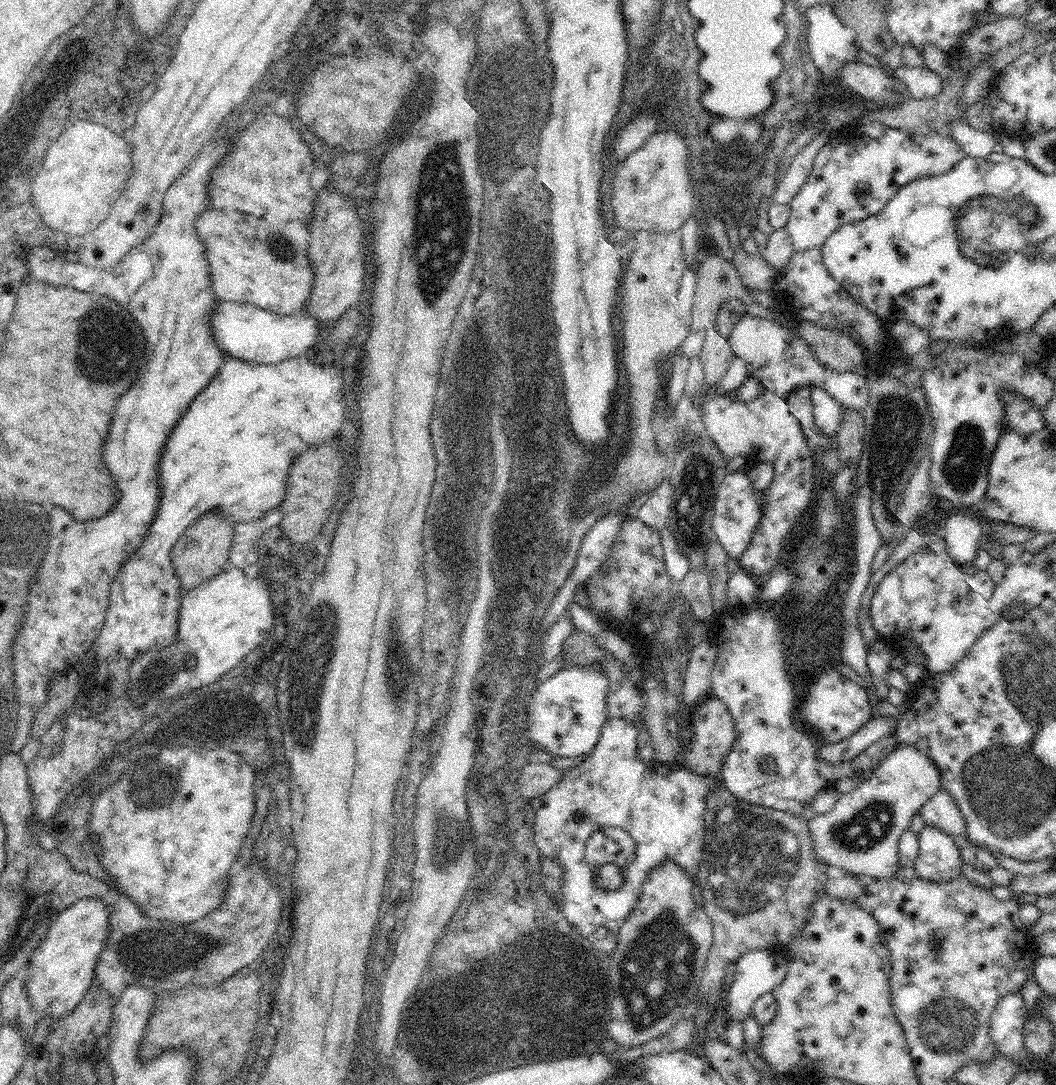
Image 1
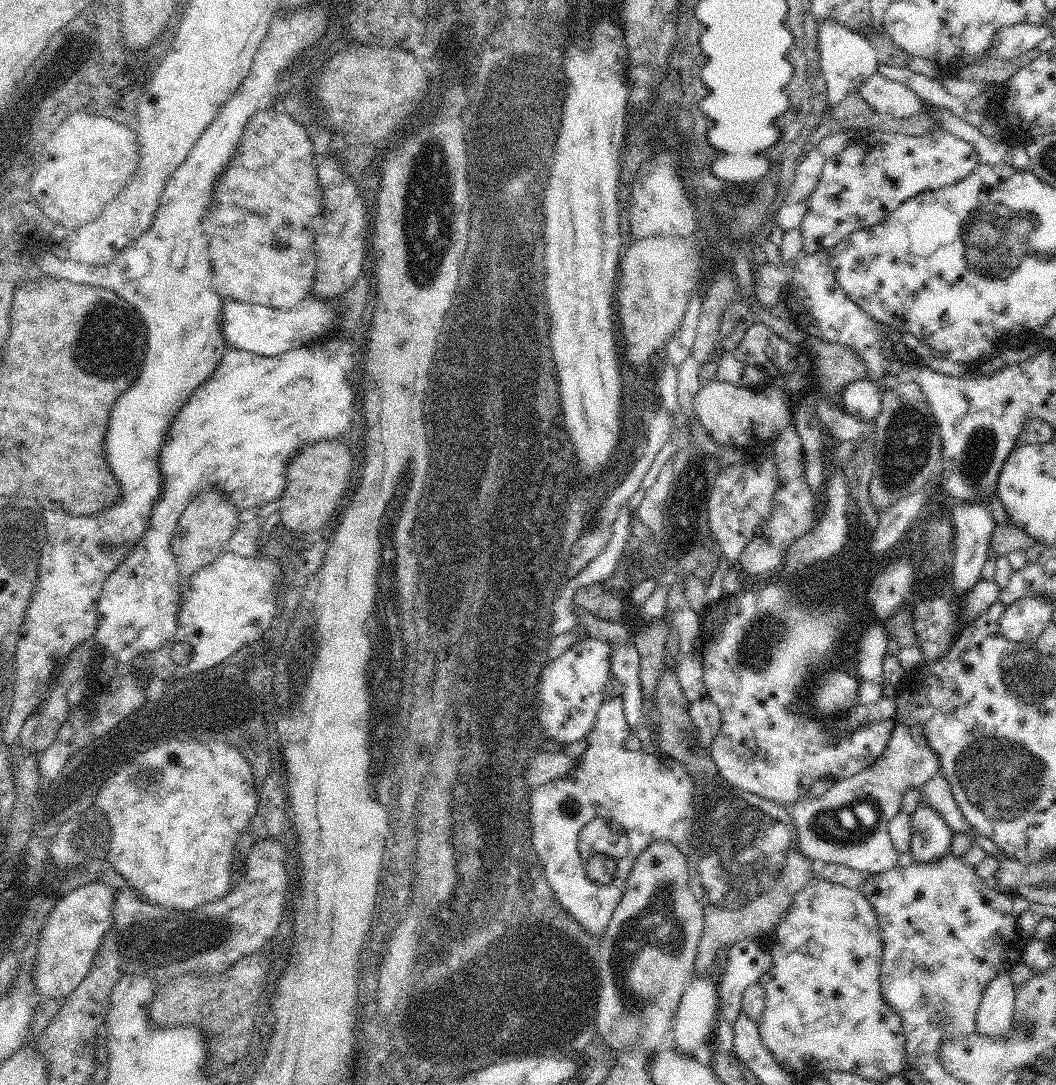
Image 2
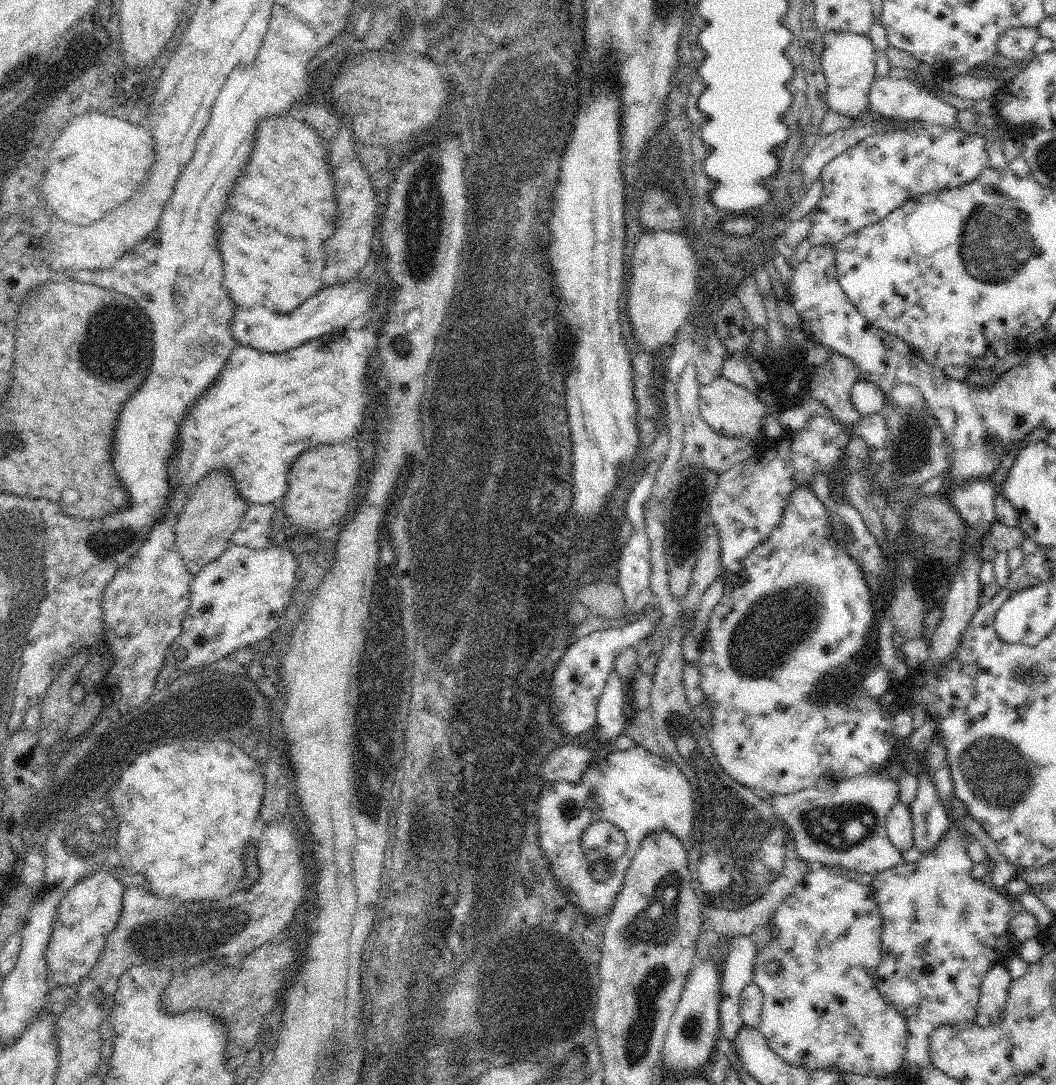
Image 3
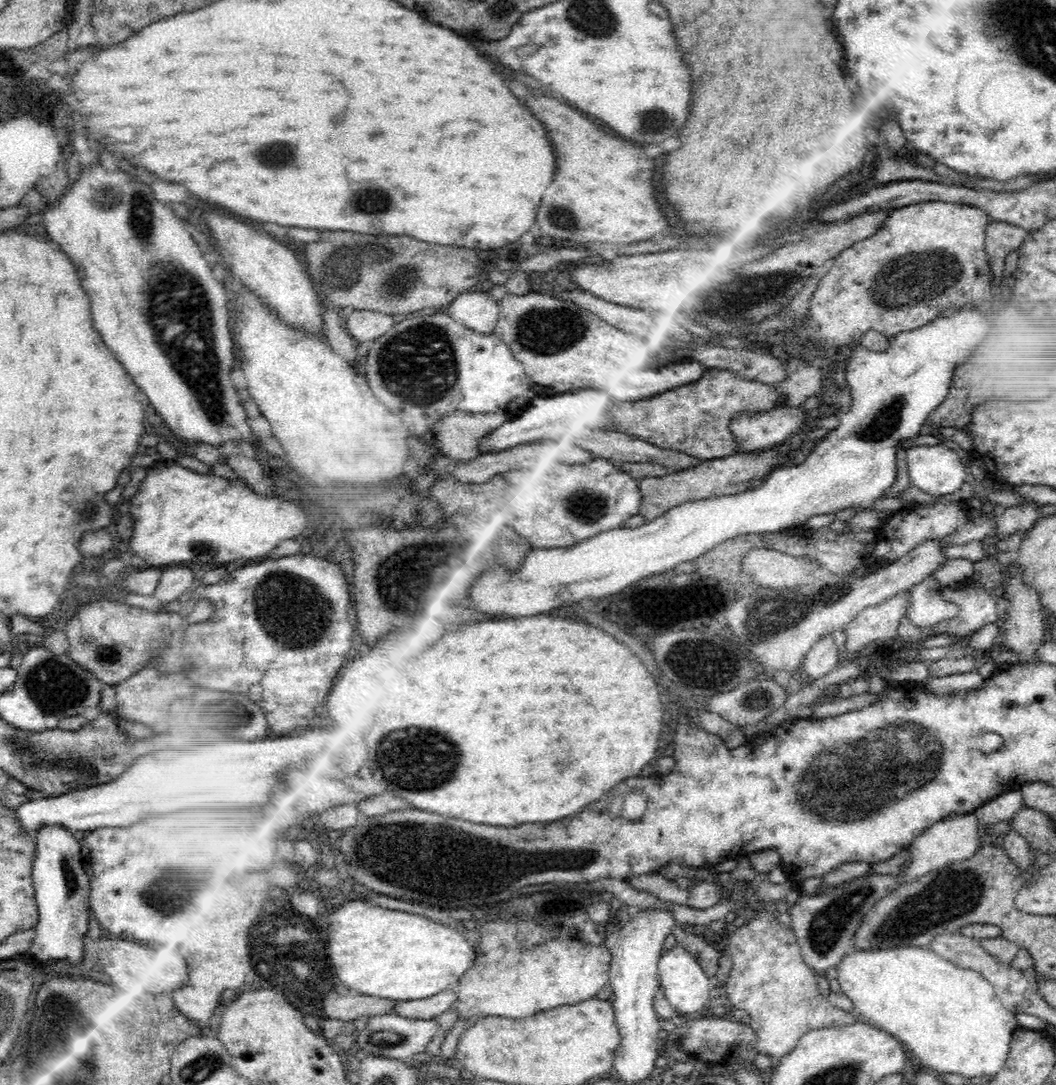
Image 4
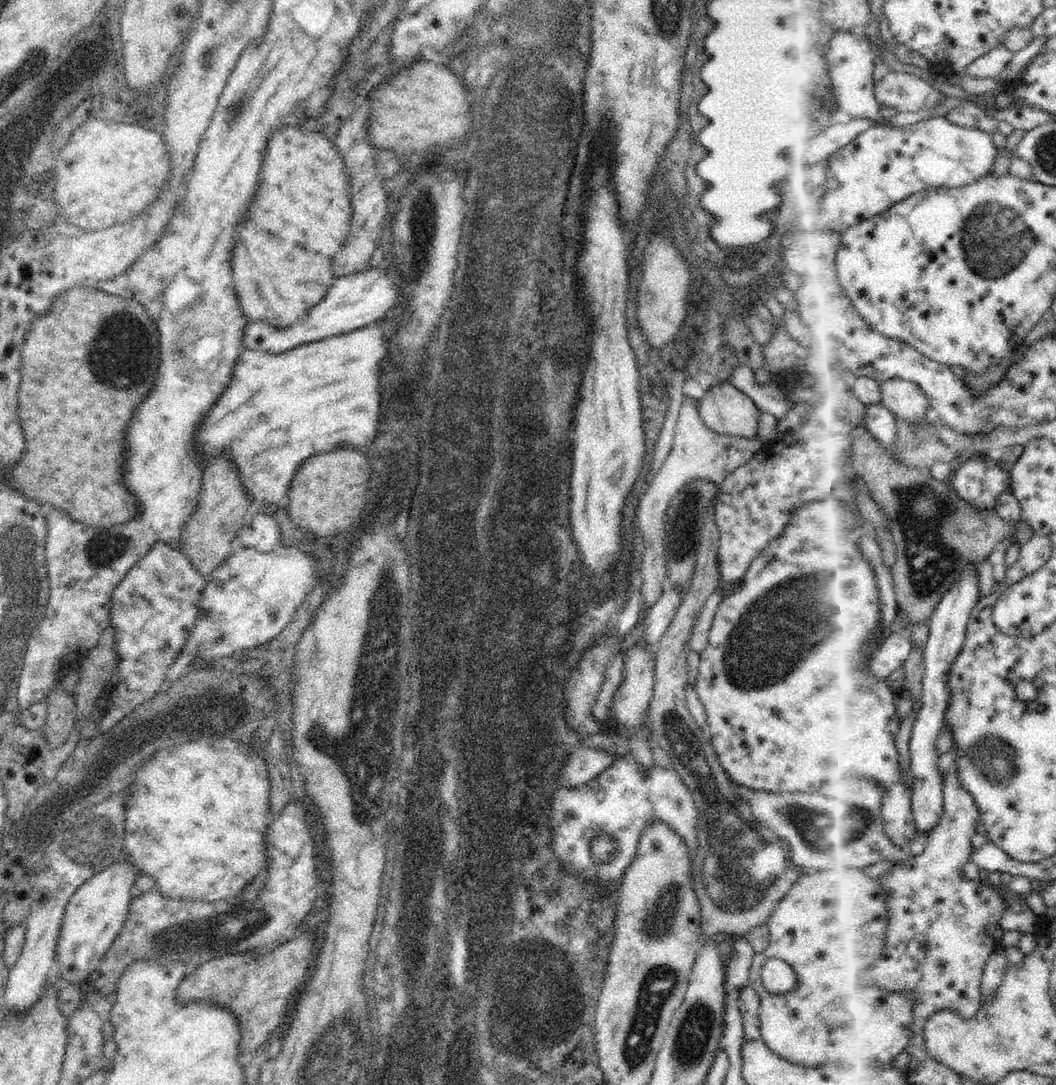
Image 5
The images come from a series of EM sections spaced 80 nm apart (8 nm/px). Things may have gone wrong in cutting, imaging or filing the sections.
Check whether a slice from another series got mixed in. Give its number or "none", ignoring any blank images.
4

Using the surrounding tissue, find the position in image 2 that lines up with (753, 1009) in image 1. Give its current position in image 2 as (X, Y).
(745, 1001)

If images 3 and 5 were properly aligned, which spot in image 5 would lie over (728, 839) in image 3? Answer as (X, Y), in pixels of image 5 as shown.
(728, 845)

